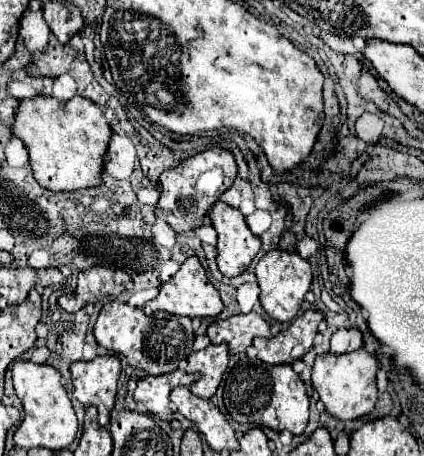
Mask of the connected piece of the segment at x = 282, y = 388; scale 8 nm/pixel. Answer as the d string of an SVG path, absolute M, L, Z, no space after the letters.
M240 358L226 376L224 384L224 406L234 422L268 426L276 432L288 430L300 436L308 424L308 394L300 376L292 366L270 366L258 358Z

